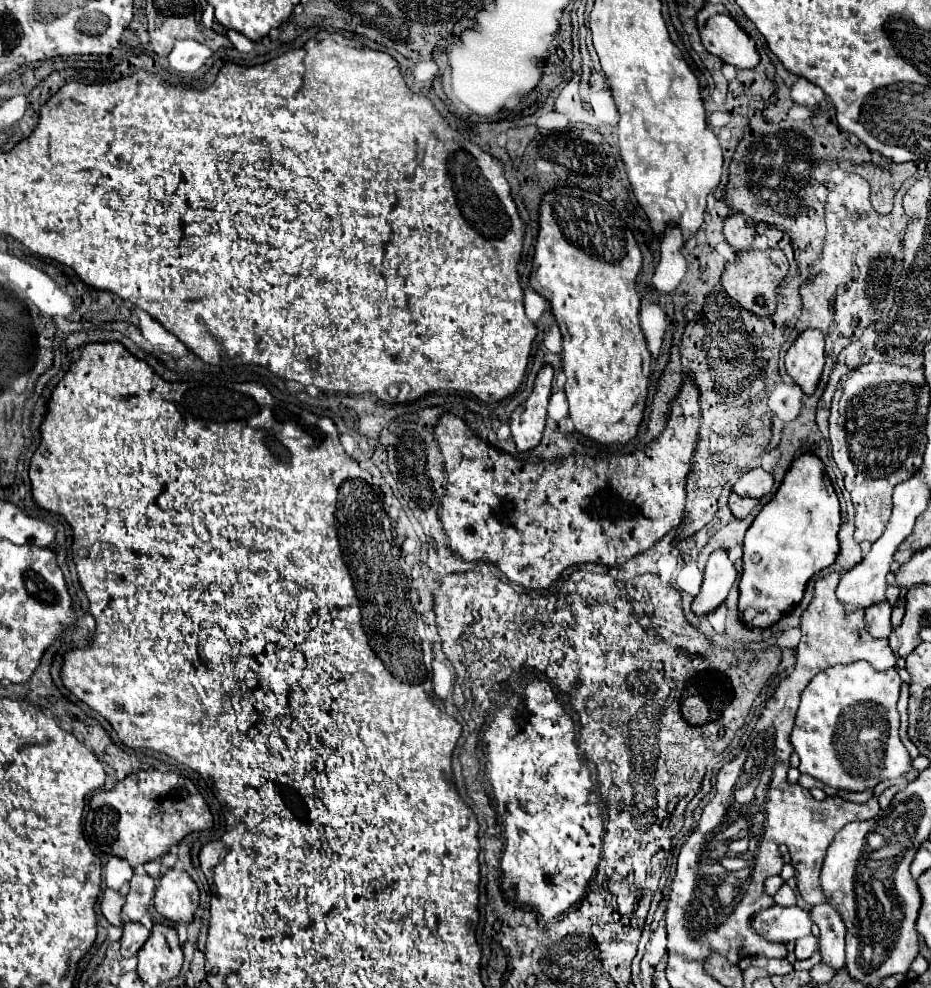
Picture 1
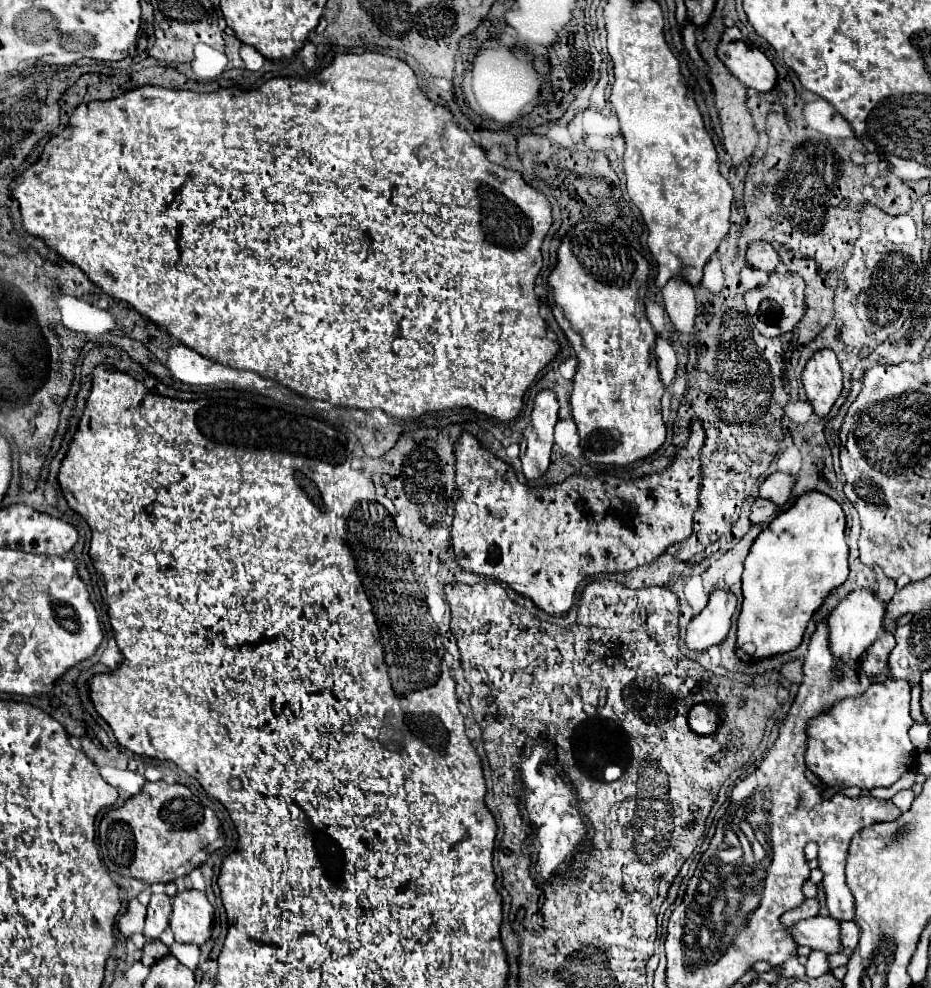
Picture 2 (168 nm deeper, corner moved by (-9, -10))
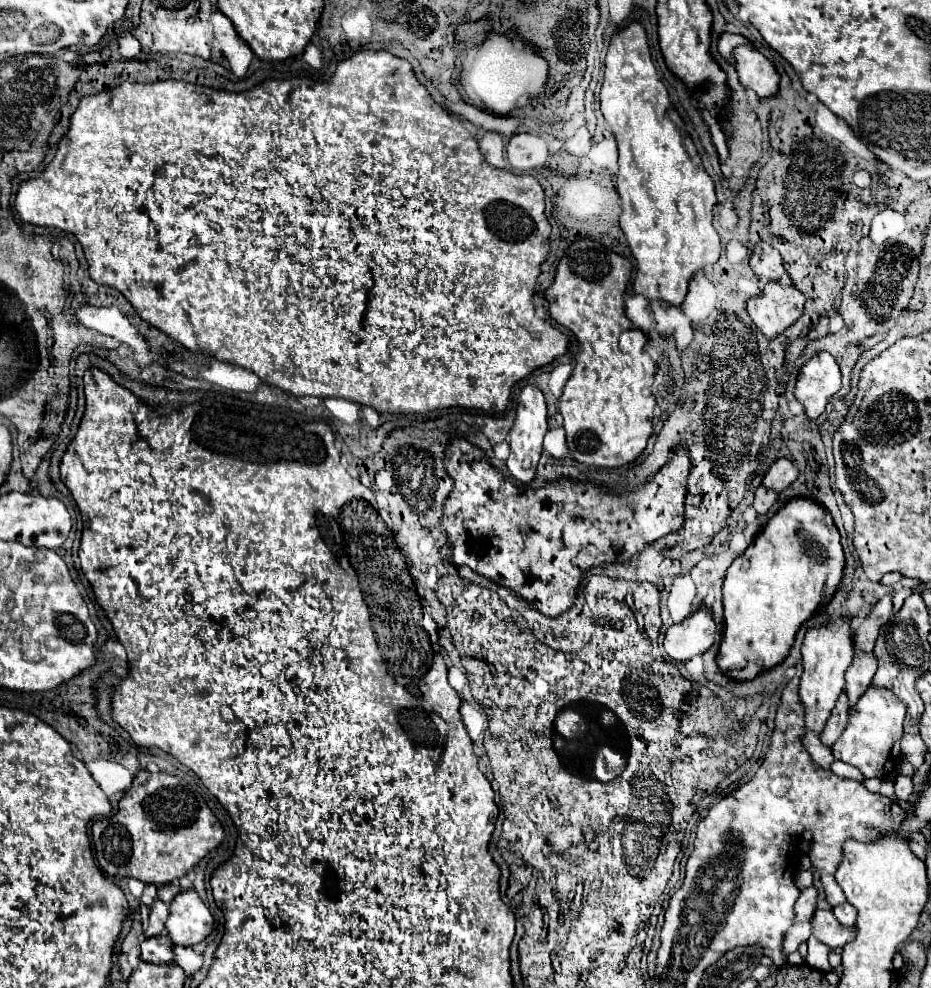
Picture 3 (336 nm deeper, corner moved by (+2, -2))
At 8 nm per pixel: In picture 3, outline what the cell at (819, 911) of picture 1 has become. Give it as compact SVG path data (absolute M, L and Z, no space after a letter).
M842 903L842 905L834 907L832 913L836 915L836 919L838 919L842 925L854 927L854 923L856 923L856 909L854 909L850 903Z

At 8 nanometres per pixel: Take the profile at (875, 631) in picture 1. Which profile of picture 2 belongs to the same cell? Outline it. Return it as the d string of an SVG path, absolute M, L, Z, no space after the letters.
M883 631L881 639L877 639L877 643L873 643L873 647L869 647L869 651L865 653L865 657L861 661L861 669L865 671L867 677L877 677L887 669L889 653L893 647L895 647L893 633Z

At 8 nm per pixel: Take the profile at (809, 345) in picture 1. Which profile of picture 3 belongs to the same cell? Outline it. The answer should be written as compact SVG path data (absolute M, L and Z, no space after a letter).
M826 351L814 353L806 365L802 365L794 395L804 405L808 419L816 419L824 413L830 397L840 389L840 383L838 363Z

